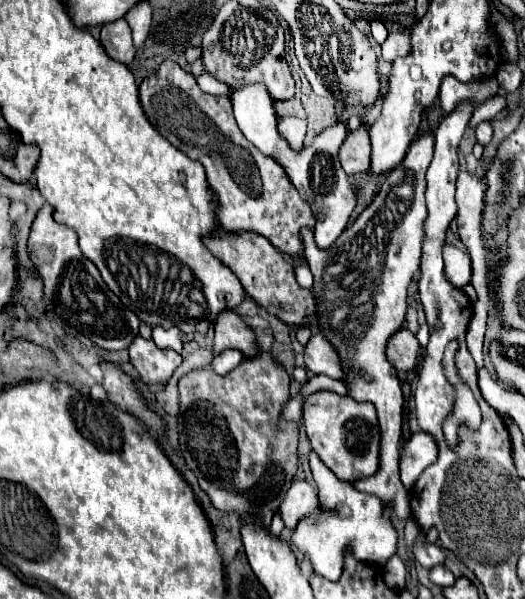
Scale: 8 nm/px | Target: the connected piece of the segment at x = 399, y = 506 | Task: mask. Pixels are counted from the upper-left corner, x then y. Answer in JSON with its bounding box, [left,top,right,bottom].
[300,131,434,521]

